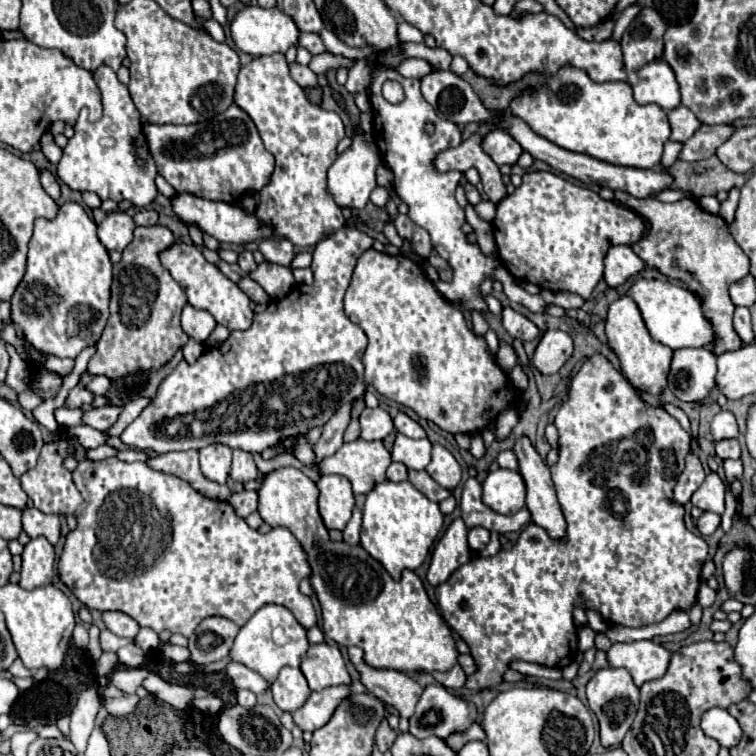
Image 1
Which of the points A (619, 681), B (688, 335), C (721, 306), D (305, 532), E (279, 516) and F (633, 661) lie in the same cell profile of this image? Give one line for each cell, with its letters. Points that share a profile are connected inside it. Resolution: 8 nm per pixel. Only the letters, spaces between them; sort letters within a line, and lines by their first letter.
A
B
C
D E
F

